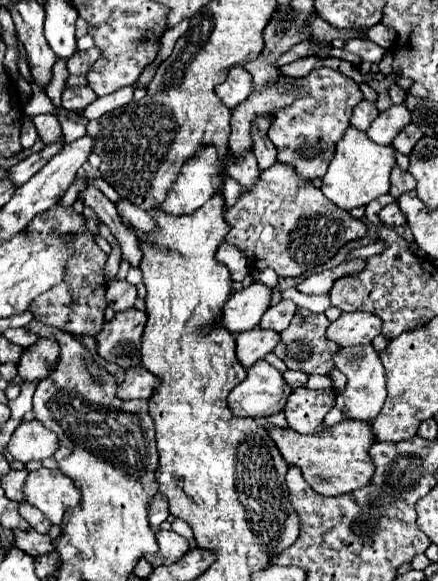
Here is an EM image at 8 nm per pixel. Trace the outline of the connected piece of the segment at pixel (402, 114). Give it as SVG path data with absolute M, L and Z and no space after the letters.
M392 105L388 111L380 113L372 125L366 129L366 135L378 145L390 145L392 139L410 123L410 113L404 105Z

